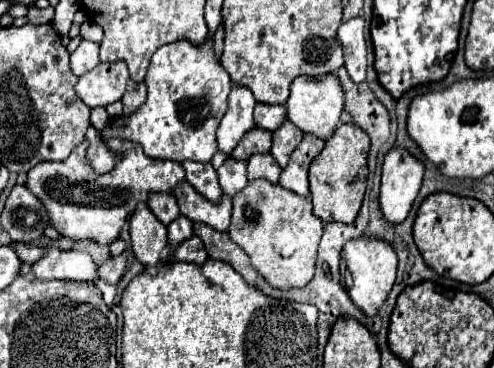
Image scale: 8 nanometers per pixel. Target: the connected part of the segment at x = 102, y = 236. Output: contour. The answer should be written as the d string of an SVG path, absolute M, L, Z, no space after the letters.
M106 139L104 143L118 157L116 167L104 175L96 173L88 163L86 141L80 143L66 161L38 163L28 173L26 187L46 205L52 217L52 225L72 241L96 241L98 245L114 243L138 203L148 203L150 193L172 193L178 183L186 181L180 163L150 159L148 155L144 155L142 145L138 143L122 139Z

